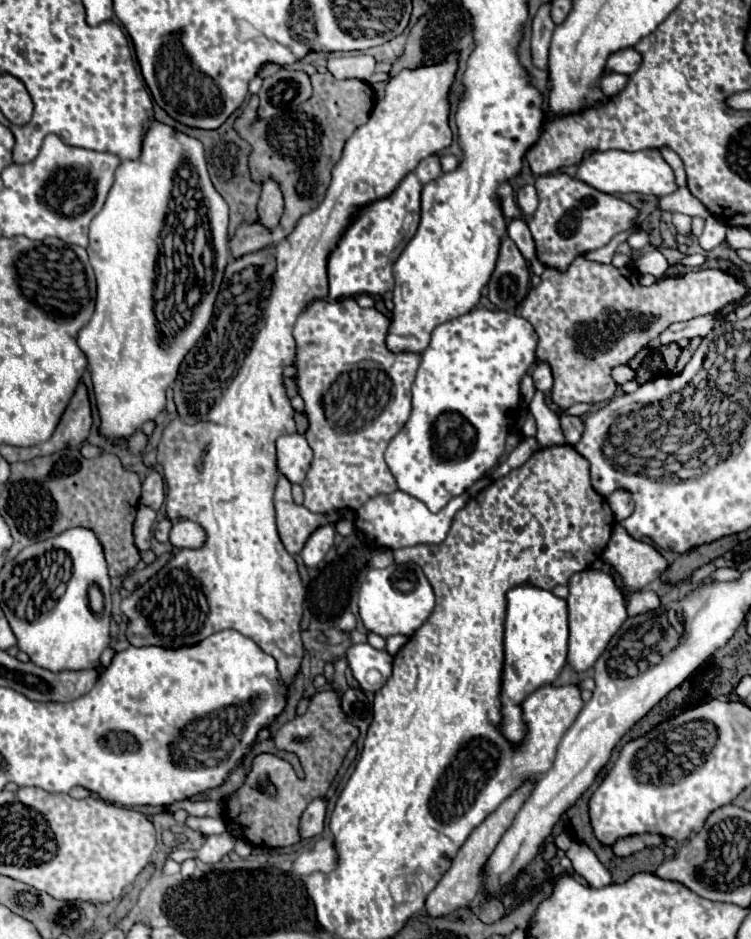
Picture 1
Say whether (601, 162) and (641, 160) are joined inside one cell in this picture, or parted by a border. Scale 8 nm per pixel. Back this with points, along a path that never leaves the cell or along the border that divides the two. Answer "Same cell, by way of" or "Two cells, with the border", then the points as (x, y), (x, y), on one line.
Same cell, by way of (621, 159)

